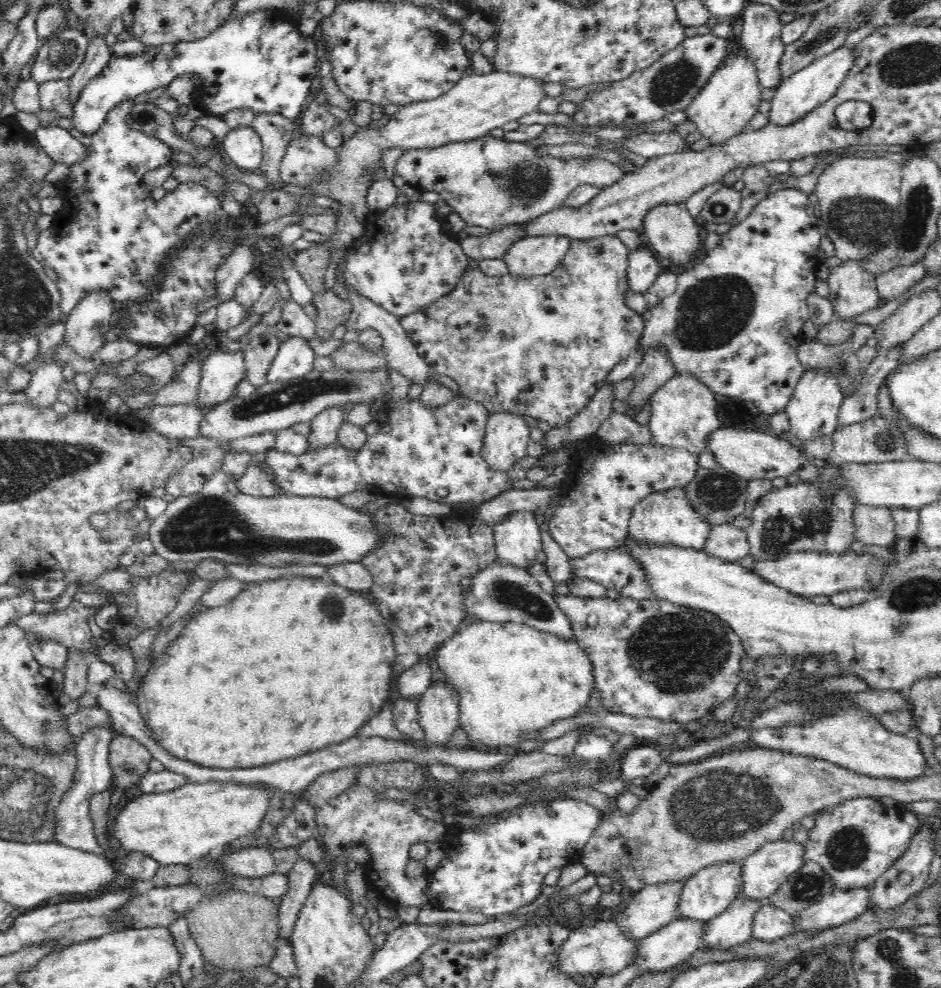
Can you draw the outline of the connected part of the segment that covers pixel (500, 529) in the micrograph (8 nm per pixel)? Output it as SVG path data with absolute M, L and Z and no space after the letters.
M524 510L506 516L495 525L495 552L502 565L528 569L543 551L540 525L534 512Z

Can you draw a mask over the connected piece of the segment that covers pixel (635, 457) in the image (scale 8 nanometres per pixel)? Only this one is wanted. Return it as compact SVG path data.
M592 441L589 449L580 452L576 459L576 465L580 466L574 471L574 480L570 490L564 490L561 505L556 508L547 529L550 536L564 550L570 558L581 558L590 552L606 550L626 544L628 521L632 507L644 500L646 496L668 491L674 488L682 488L694 480L699 467L699 455L690 453L685 449L675 449L670 446L658 446L648 444L618 444L615 446L600 444Z

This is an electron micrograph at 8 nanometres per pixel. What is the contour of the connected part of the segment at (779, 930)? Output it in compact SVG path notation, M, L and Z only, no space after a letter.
M764 903L754 914L752 940L772 942L794 932L794 918L788 913Z

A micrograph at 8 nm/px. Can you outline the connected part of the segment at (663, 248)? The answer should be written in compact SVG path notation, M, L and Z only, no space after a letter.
M666 204L656 206L648 212L642 226L648 244L664 258L668 258L674 266L686 266L688 262L696 260L700 256L702 248L702 238L700 238L700 224L695 217L688 213L686 208L681 208L679 204Z

